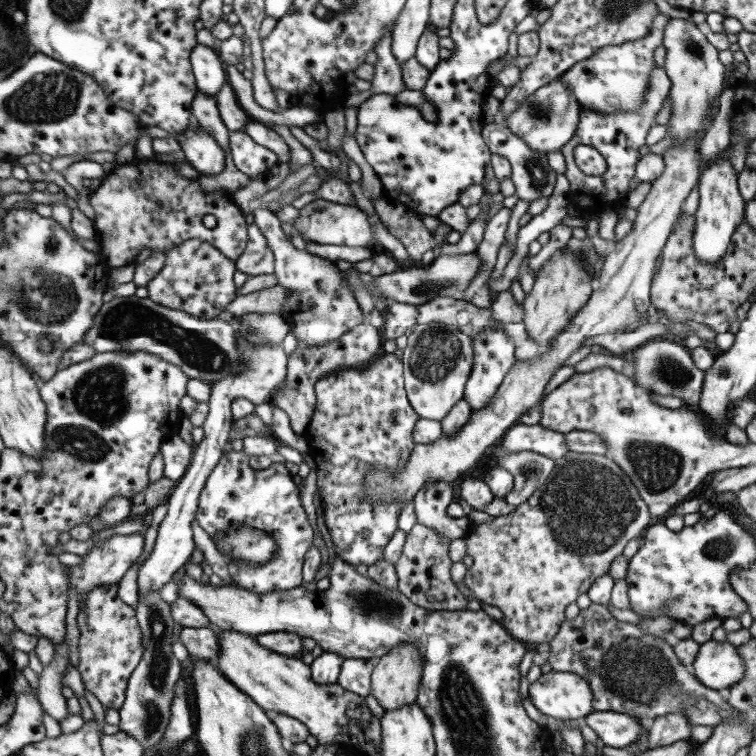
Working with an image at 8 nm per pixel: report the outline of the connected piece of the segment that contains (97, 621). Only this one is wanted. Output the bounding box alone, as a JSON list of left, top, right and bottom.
[78,583,145,709]

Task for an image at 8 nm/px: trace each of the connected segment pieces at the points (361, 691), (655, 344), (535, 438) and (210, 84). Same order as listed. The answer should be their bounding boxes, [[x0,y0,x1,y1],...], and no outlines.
[[337,659,377,697],[632,338,705,406],[499,422,570,461],[191,43,227,98]]

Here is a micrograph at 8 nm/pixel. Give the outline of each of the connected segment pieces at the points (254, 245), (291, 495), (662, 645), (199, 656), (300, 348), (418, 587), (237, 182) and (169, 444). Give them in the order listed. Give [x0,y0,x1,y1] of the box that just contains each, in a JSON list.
[[235,223,275,276],[195,449,313,594],[548,604,737,726],[176,626,221,662],[269,321,384,435],[395,523,470,611],[198,150,252,194],[161,435,194,480]]

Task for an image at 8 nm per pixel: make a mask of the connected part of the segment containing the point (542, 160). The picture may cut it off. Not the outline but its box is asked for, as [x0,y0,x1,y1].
[481,122,557,204]

